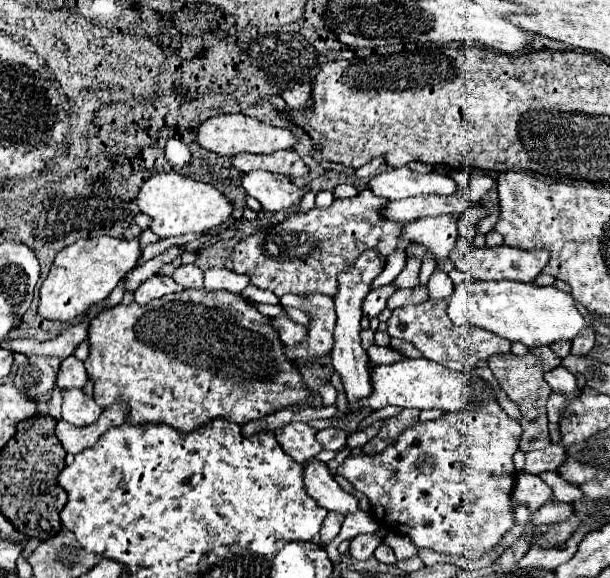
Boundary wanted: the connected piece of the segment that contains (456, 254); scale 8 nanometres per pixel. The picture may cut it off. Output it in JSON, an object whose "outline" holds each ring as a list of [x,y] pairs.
{"outline":[[[458,239],[456,247],[450,253],[452,263],[462,269],[464,273],[468,273],[474,279],[484,279],[484,281],[502,281],[502,279],[512,279],[512,281],[532,281],[540,269],[548,263],[548,251],[544,249],[534,249],[534,251],[522,251],[522,249],[512,249],[506,245],[500,247],[474,247],[468,245],[464,239]]]}

